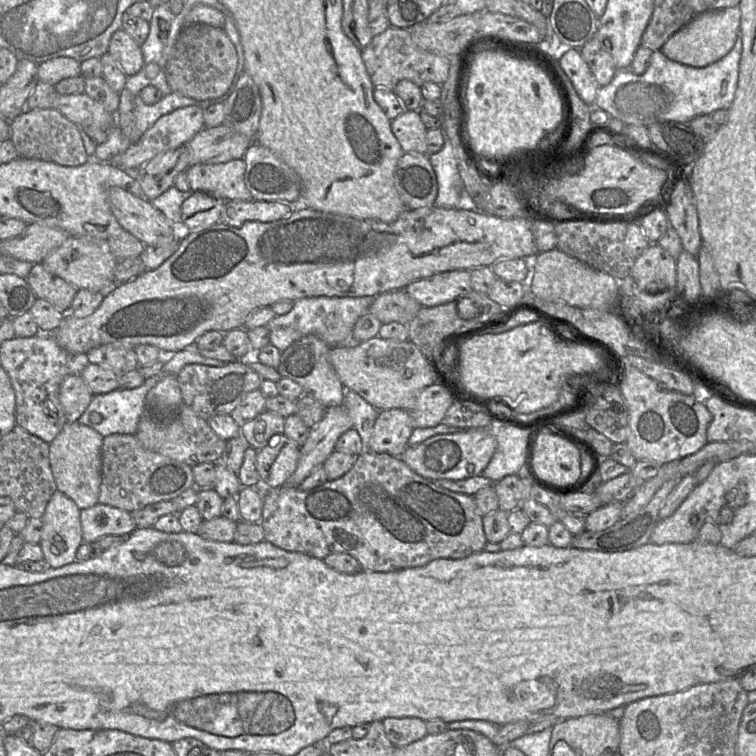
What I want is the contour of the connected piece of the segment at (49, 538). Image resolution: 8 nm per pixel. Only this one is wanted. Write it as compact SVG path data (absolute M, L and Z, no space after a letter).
M56 490L48 502L42 520L42 533L40 546L43 551L43 562L47 567L61 568L75 562L76 553L83 543L80 523L81 510L73 500L64 493Z

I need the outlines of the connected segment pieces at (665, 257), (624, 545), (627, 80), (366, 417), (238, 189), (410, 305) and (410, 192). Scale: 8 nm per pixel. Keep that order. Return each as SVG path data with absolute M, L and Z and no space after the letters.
M657 243L649 247L634 261L631 277L637 287L656 294L676 287L676 259Z
M675 476L665 482L655 493L650 502L640 509L636 514L620 519L611 527L602 531L583 531L581 534L575 535L572 540L572 547L585 550L596 550L601 552L623 552L631 550L650 542L651 535L658 520L658 514L663 507L667 497L677 486L684 476Z
M739 27L733 48L723 58L705 67L683 65L669 59L661 50L655 50L643 74L637 75L630 68L618 69L611 82L599 88L595 104L625 124L645 127L664 121L689 123L696 116L711 115L719 109L728 110L738 85L742 49Z
M352 390L346 392L342 405L347 409L353 428L358 432L365 451L379 411Z
M243 159L219 164L195 164L189 166L185 173L192 192L204 192L223 200L253 200L244 182Z
M405 290L389 291L378 295L368 313L382 324L398 322L407 325L422 308Z
M403 153L394 174L394 185L407 209L434 206L438 183L429 155Z

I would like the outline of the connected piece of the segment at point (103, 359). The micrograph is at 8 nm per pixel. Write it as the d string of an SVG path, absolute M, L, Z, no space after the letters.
M104 344L90 349L83 356L88 363L112 370L117 375L123 375L139 367L134 350L121 345Z

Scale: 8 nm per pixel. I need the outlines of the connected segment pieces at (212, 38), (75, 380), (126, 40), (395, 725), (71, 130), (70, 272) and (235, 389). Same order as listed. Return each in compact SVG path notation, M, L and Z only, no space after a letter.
M195 23L186 25L180 31L166 63L165 75L172 92L203 101L226 93L236 67L237 53L224 30Z
M78 374L67 375L61 385L59 398L67 422L76 422L89 406L93 394Z
M121 28L111 36L108 52L127 77L137 74L143 66L141 46Z
M387 717L382 723L387 738L395 748L407 746L428 734L426 722L417 717Z
M24 110L11 121L11 141L19 157L39 159L62 166L80 166L89 160L78 126L68 120L58 110Z
M68 237L61 246L41 262L51 273L61 277L77 289L106 292L116 287L114 276L118 260L113 256L107 240L86 237Z
M236 359L221 367L186 365L178 373L177 381L184 404L207 421L215 415L232 414L247 393L259 389L262 379L248 366L247 359Z

